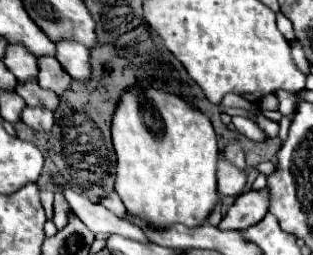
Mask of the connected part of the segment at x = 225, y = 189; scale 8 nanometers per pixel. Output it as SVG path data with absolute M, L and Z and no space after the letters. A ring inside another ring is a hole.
M219 157L219 173L217 173L217 187L221 195L239 195L245 187L245 173L239 169L233 169L223 157Z

